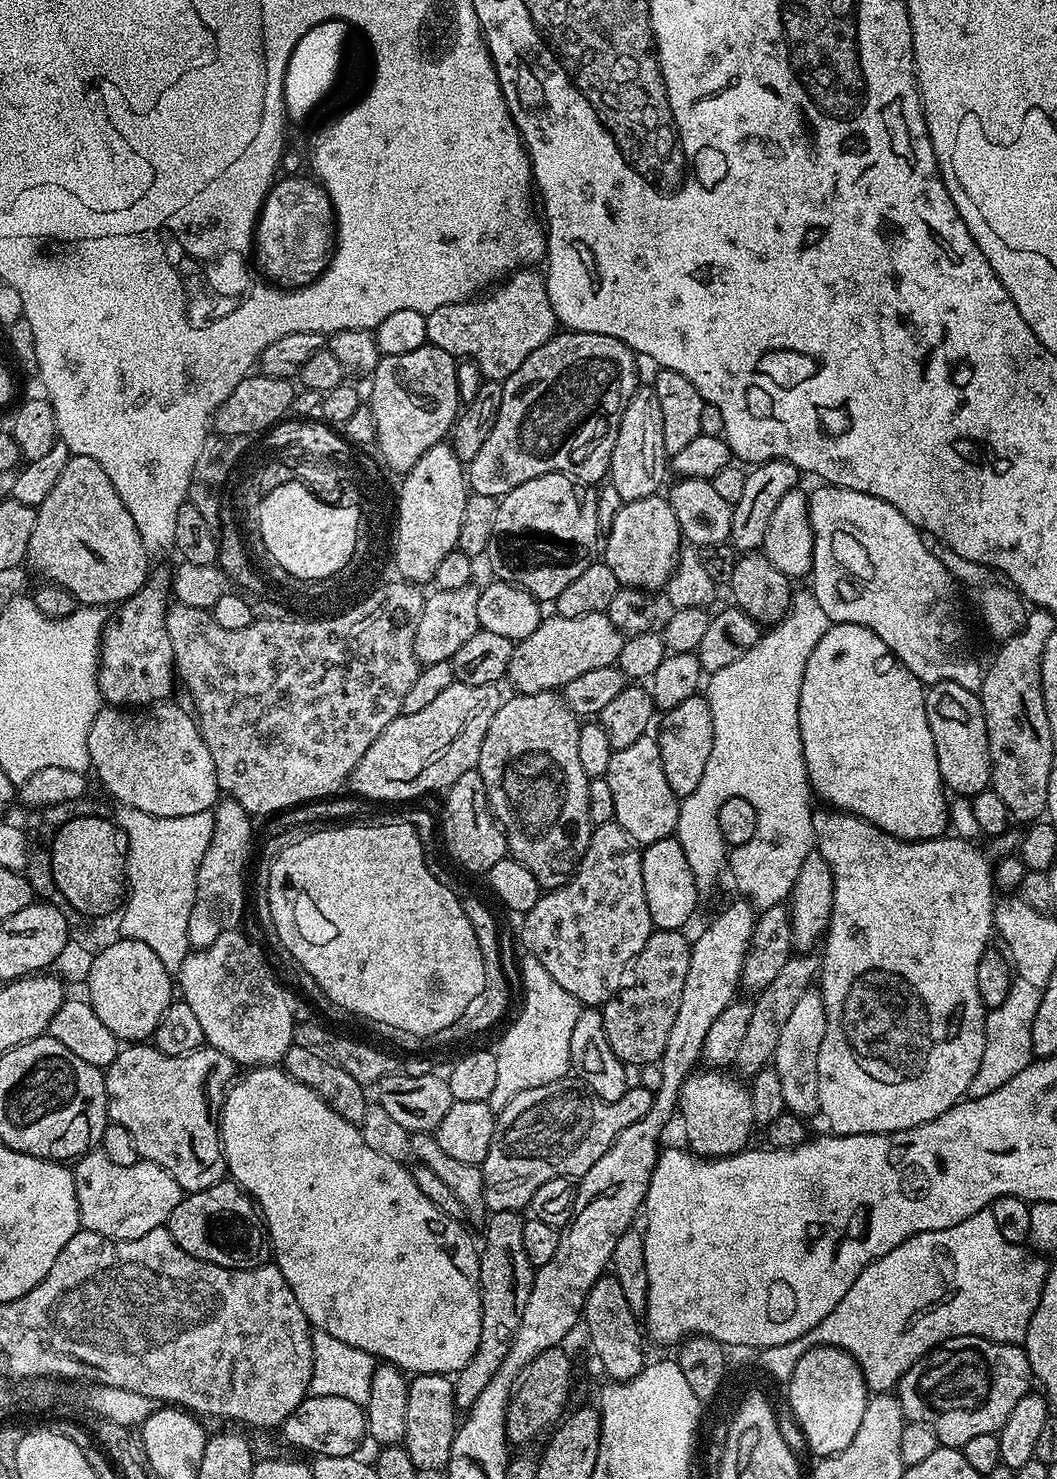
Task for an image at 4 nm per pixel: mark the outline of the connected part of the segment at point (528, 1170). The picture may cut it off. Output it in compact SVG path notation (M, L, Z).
M556 1080L546 1086L534 1086L534 1090L522 1090L522 1094L514 1094L507 1106L498 1113L494 1138L490 1142L490 1150L486 1154L482 1171L484 1173L484 1206L489 1213L520 1212L527 1209L534 1198L534 1190L550 1182L550 1178L579 1178L610 1150L610 1146L638 1118L646 1114L652 1105L654 1093L639 1086L629 1087L627 1092L618 1098L618 1102L607 1104L605 1100L592 1095L579 1083L568 1084L564 1080Z

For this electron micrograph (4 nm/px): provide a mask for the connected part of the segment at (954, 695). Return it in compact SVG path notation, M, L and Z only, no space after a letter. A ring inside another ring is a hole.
M939 680L937 684L927 685L924 701L926 722L930 722L930 734L934 734L934 750L938 754L938 770L944 779L945 789L957 797L974 797L980 792L989 791L992 783L992 759L986 734L986 718L979 695L953 680Z

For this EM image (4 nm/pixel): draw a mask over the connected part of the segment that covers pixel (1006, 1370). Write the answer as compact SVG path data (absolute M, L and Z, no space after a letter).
M955 1336L922 1357L906 1374L902 1374L894 1394L900 1399L905 1421L922 1422L930 1426L940 1445L963 1449L970 1438L978 1434L999 1433L1000 1427L1010 1418L1010 1410L1018 1406L1023 1396L1029 1395L1028 1383L1033 1383L1032 1367L1023 1347L1019 1344L999 1344L977 1336Z

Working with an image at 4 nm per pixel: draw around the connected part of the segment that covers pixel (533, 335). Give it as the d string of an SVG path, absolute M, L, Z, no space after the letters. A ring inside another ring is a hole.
M532 266L519 269L503 282L497 283L487 294L480 294L457 304L438 306L438 310L427 313L427 343L438 350L446 350L446 354L451 356L474 361L484 380L503 382L510 374L514 374L514 370L518 370L518 366L522 366L522 362L526 362L526 358L530 358L530 354L534 354L534 350L538 350L538 346L545 344L558 331L558 321L550 306L545 277L541 273L539 276L536 271Z

